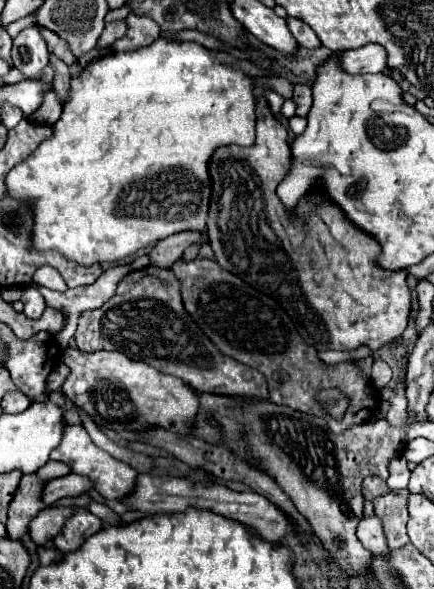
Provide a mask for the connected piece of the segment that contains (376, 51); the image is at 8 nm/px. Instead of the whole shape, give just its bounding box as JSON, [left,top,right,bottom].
[339,44,387,74]

